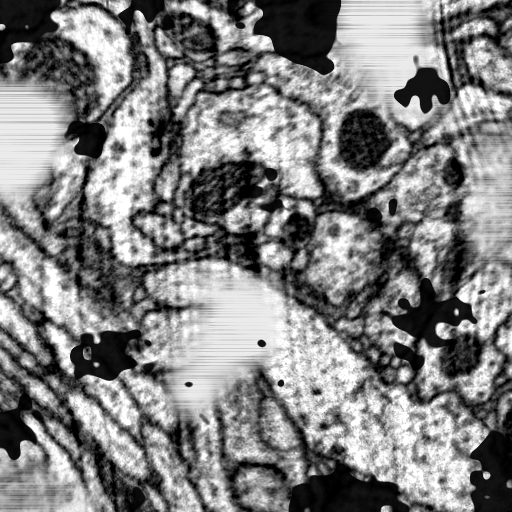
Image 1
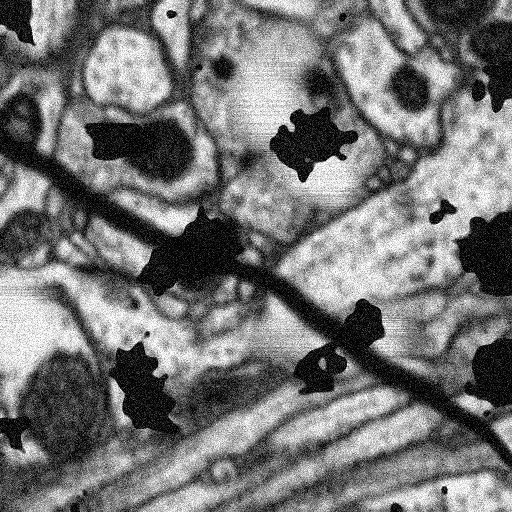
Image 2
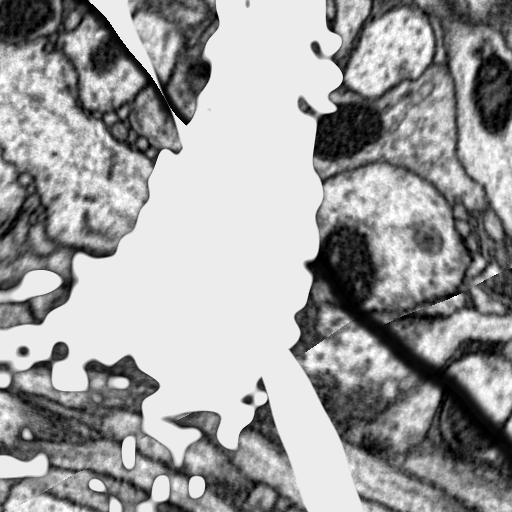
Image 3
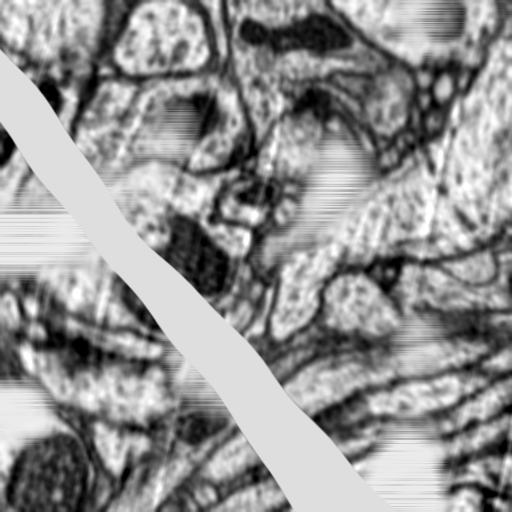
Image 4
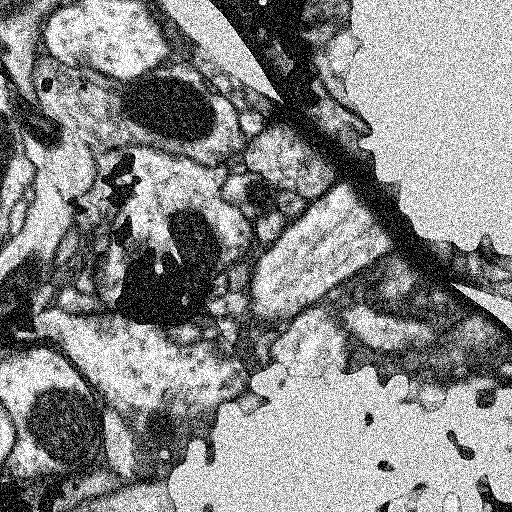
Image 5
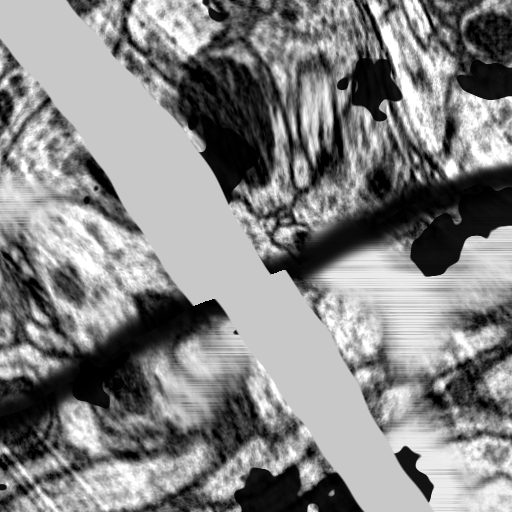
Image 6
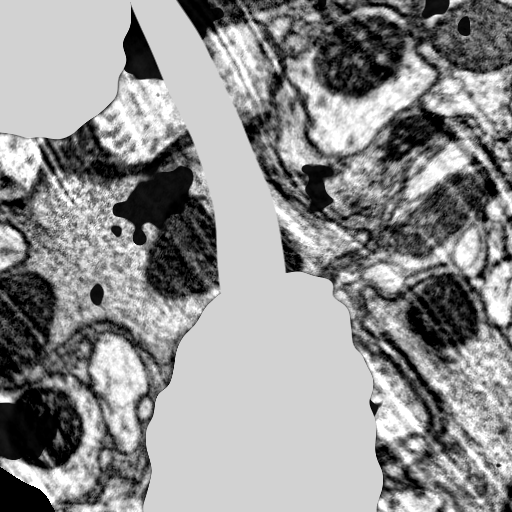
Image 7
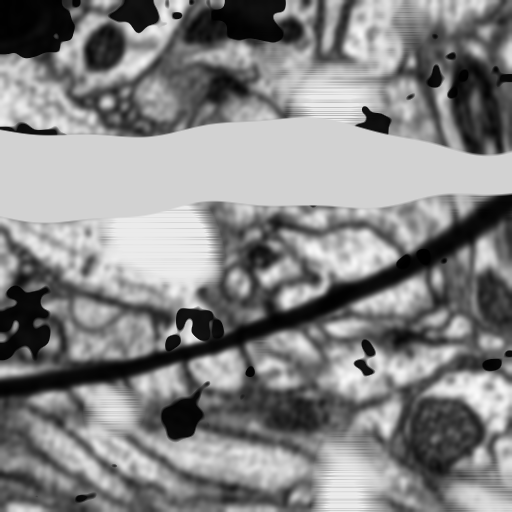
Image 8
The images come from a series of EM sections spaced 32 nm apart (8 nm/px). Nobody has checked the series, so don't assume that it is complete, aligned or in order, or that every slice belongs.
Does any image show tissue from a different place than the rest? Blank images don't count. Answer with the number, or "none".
7

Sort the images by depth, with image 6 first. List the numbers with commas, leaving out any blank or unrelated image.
6, 5, 3, 2, 1, 8, 4

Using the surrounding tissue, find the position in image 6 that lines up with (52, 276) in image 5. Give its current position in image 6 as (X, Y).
(0, 301)

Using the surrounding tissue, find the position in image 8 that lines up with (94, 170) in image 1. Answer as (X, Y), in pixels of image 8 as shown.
(372, 400)

